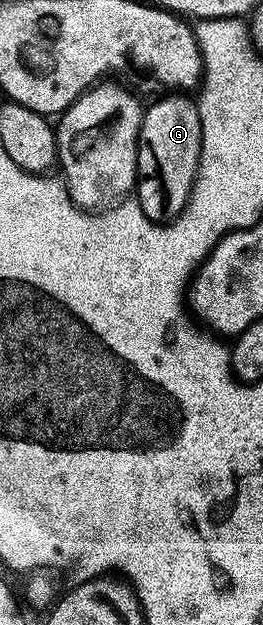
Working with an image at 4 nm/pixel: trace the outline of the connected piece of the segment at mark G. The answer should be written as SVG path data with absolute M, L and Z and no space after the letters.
M167 93L164 99L148 106L143 115L142 146L146 153L139 156L139 174L137 179L137 202L147 218L154 223L165 223L175 219L185 209L199 172L199 158L203 148L203 122L199 116L198 102L187 93Z

